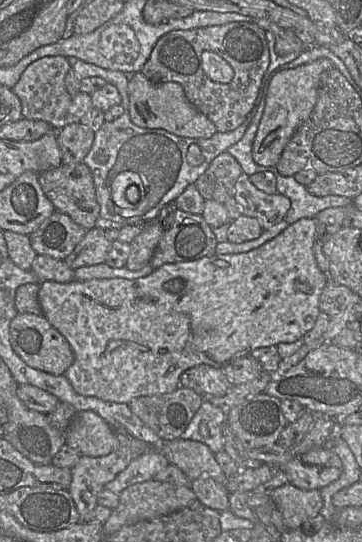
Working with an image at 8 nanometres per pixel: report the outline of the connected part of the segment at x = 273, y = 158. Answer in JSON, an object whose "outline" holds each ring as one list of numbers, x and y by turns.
{"outline":[[319,58,291,69,276,70,269,81,265,109,253,142,252,158,261,166,276,166,299,126,310,116,316,101,321,73,334,67,328,58]]}

